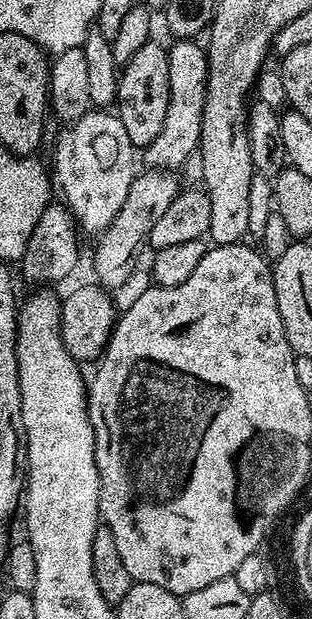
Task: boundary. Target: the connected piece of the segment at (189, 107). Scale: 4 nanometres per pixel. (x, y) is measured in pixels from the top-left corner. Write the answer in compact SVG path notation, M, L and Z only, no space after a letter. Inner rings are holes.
M181 39L173 42L168 47L168 64L170 65L170 105L166 105L166 121L162 121L162 129L158 137L149 147L143 148L142 159L149 164L149 168L157 171L175 172L183 168L186 157L198 150L200 134L202 133L202 109L206 105L206 93L208 92L208 53L199 42L190 39Z

